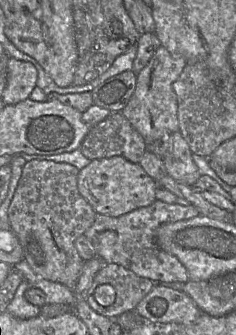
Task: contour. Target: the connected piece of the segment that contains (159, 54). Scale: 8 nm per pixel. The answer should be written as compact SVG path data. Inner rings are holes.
M160 46L148 64L137 74L137 84L122 115L138 131L147 142L153 142L165 134L179 131L178 103L173 84L187 65L187 60L181 55L170 53Z

